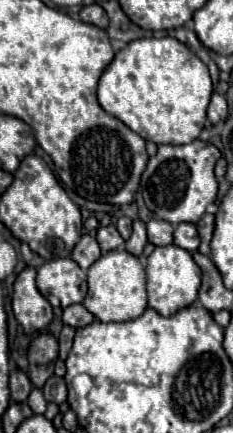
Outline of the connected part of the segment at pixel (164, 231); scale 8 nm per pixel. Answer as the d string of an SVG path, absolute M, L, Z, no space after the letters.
M151 219L147 223L147 237L157 247L171 245L173 243L173 225L169 225L167 221L161 221L161 219Z

